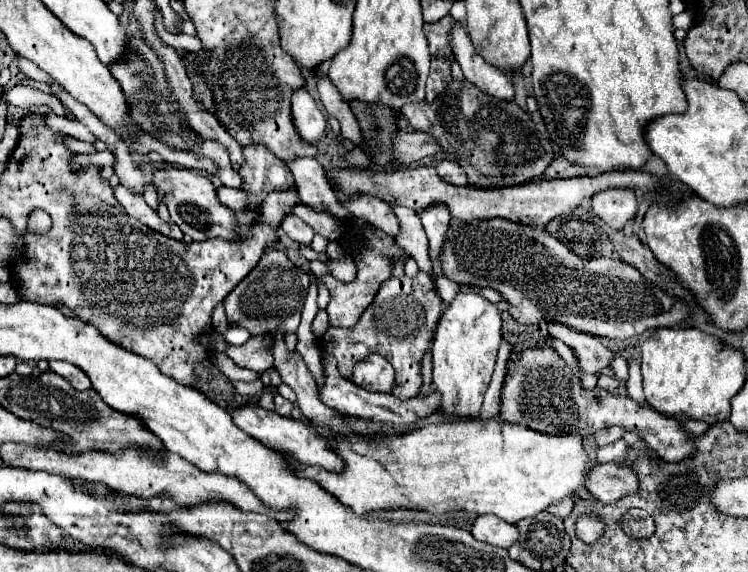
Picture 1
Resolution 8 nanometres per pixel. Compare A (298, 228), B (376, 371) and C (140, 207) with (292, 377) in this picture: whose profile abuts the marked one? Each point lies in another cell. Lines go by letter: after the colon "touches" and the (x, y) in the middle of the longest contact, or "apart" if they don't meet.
A: apart
B: apart
C: apart

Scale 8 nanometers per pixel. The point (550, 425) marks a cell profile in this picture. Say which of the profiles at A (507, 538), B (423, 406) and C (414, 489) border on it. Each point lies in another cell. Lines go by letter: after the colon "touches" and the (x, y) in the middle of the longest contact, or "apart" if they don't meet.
A: apart
B: apart
C: touches (539, 431)

